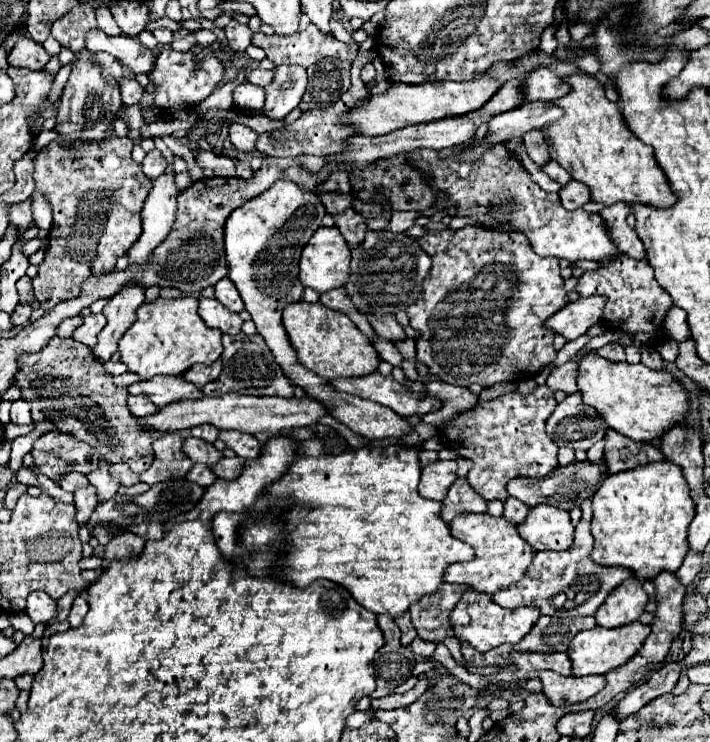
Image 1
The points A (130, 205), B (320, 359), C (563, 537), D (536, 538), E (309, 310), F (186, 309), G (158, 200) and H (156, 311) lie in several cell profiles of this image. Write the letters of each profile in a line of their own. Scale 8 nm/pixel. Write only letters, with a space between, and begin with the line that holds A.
A
B E
C D
F H
G

